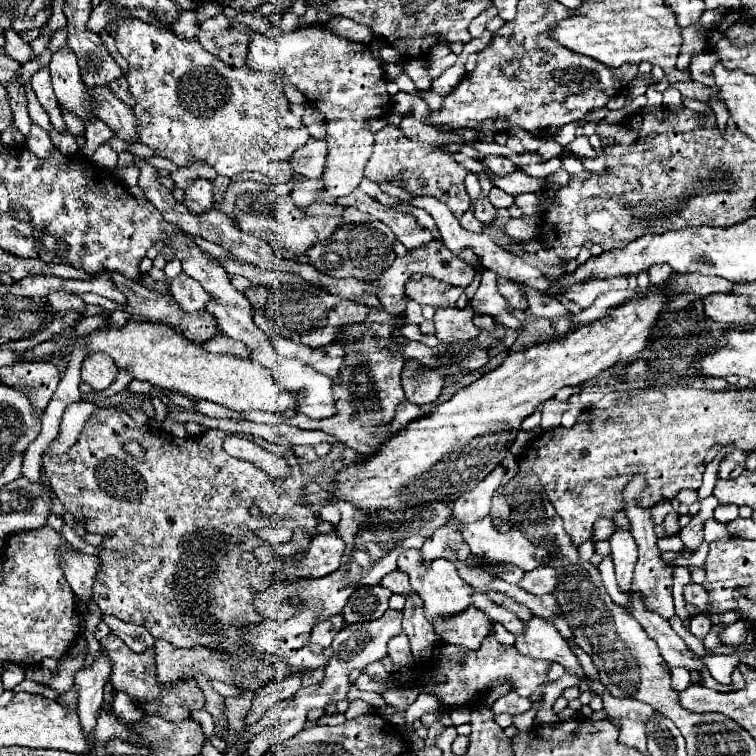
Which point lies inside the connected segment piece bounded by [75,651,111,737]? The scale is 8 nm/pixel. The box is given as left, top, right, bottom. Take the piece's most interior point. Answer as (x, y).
(89, 682)

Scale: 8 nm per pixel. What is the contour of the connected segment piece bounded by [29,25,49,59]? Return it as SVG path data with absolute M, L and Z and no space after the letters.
M45 25L45 27L41 29L41 37L29 43L29 47L31 47L31 59L39 57L39 55L41 55L41 51L45 51L45 49L47 49L47 43L49 43L49 39L47 39L47 37L49 37L49 29L47 29L47 25Z

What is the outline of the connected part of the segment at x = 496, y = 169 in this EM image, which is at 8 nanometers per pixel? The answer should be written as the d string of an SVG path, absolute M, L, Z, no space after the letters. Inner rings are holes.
M489 155L489 157L485 157L485 163L491 167L491 171L493 173L497 173L497 175L507 175L507 173L513 173L513 171L517 171L519 167L511 161L511 159L507 159L507 157L493 157L493 155Z

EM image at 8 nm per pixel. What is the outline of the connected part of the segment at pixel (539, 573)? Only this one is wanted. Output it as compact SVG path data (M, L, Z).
M537 567L529 573L523 575L523 579L519 581L519 587L525 589L527 593L533 595L545 595L545 593L553 593L557 587L557 573L555 569L549 567Z

